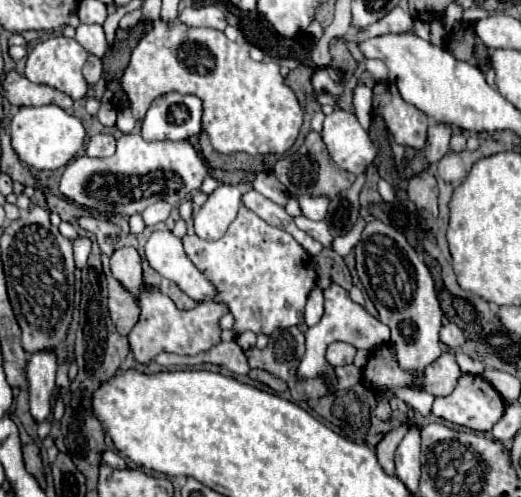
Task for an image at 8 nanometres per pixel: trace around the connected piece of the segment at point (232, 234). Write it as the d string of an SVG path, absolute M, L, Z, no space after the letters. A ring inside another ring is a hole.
M240 208L236 220L230 224L228 232L218 242L208 242L198 238L196 234L186 234L182 238L186 256L194 262L194 266L214 284L216 294L214 302L224 304L228 312L234 316L234 332L240 336L246 330L254 334L272 334L276 328L290 328L304 322L304 306L308 294L314 290L318 272L312 256L284 230L266 224L248 208Z

